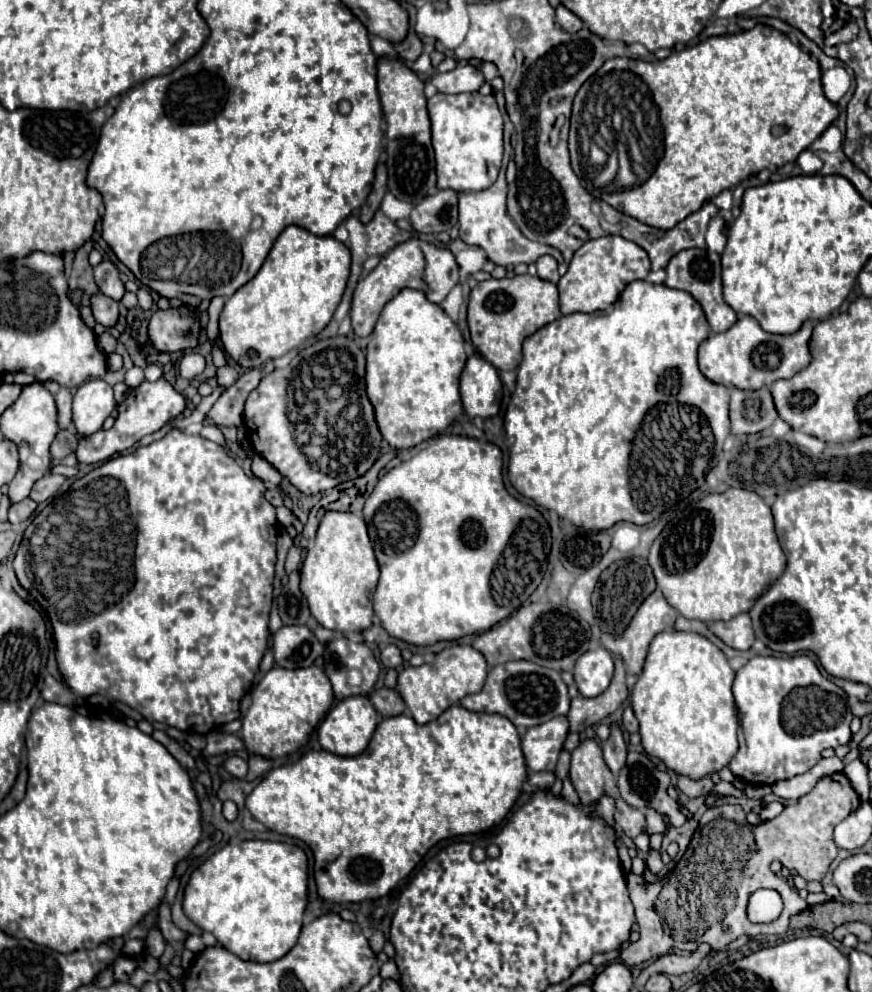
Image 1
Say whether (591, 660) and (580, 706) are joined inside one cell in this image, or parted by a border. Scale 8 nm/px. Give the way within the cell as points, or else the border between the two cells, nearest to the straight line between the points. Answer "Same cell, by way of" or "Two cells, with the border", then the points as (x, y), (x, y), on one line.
Two cells, with the border (581, 696), (594, 698), (606, 691), (615, 675), (614, 655)

